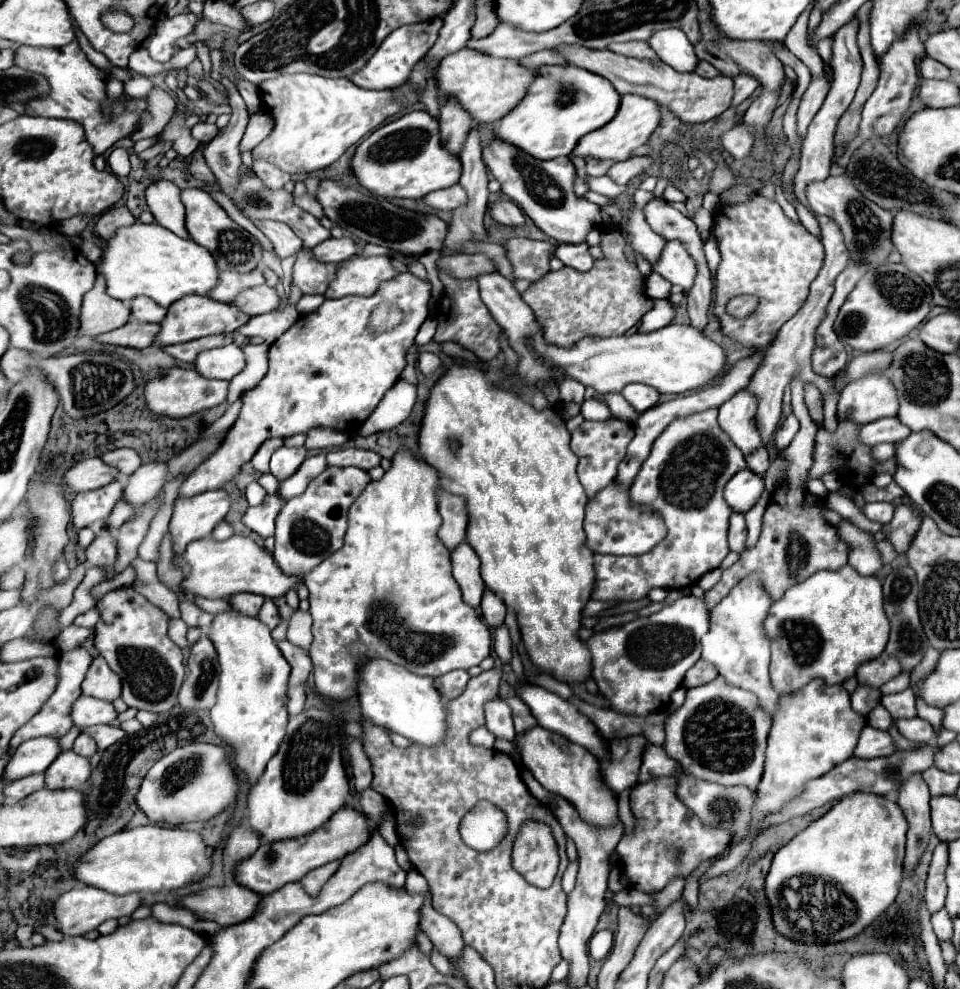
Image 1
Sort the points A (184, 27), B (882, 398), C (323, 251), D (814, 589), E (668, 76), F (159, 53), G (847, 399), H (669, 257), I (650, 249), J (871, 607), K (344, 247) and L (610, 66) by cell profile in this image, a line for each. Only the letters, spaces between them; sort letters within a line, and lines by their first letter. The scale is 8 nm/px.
A F
B G
C K
D J
E L
H
I

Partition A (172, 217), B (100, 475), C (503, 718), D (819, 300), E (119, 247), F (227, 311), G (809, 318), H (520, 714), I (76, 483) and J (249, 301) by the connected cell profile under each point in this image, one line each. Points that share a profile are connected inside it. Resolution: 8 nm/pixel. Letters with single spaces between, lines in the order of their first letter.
A
B I
C
D G
E
F
H
J

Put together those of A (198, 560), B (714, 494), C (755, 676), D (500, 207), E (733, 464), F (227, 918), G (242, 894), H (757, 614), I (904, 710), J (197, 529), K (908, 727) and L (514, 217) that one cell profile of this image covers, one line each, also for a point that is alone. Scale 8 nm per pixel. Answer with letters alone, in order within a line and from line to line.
A
B E
C H
D L
F G
I
J
K

